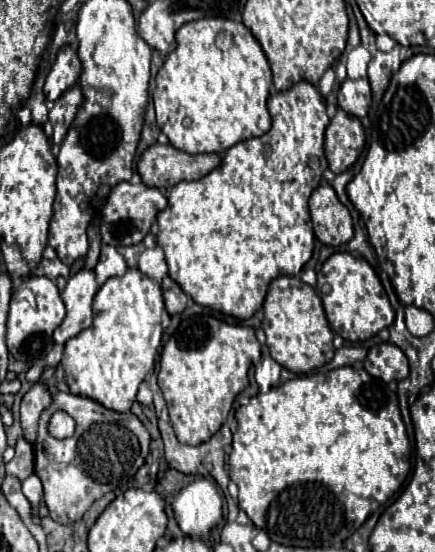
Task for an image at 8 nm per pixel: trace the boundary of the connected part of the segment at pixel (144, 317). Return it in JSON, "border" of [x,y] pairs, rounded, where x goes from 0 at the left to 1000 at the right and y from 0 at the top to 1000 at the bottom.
{"border":[[[317,487],[248,505],[216,538],[216,589],[149,623],[143,665],[166,712],[221,723],[257,745],[299,745],[313,708],[349,672],[368,632],[368,571],[377,563],[372,520]]]}

